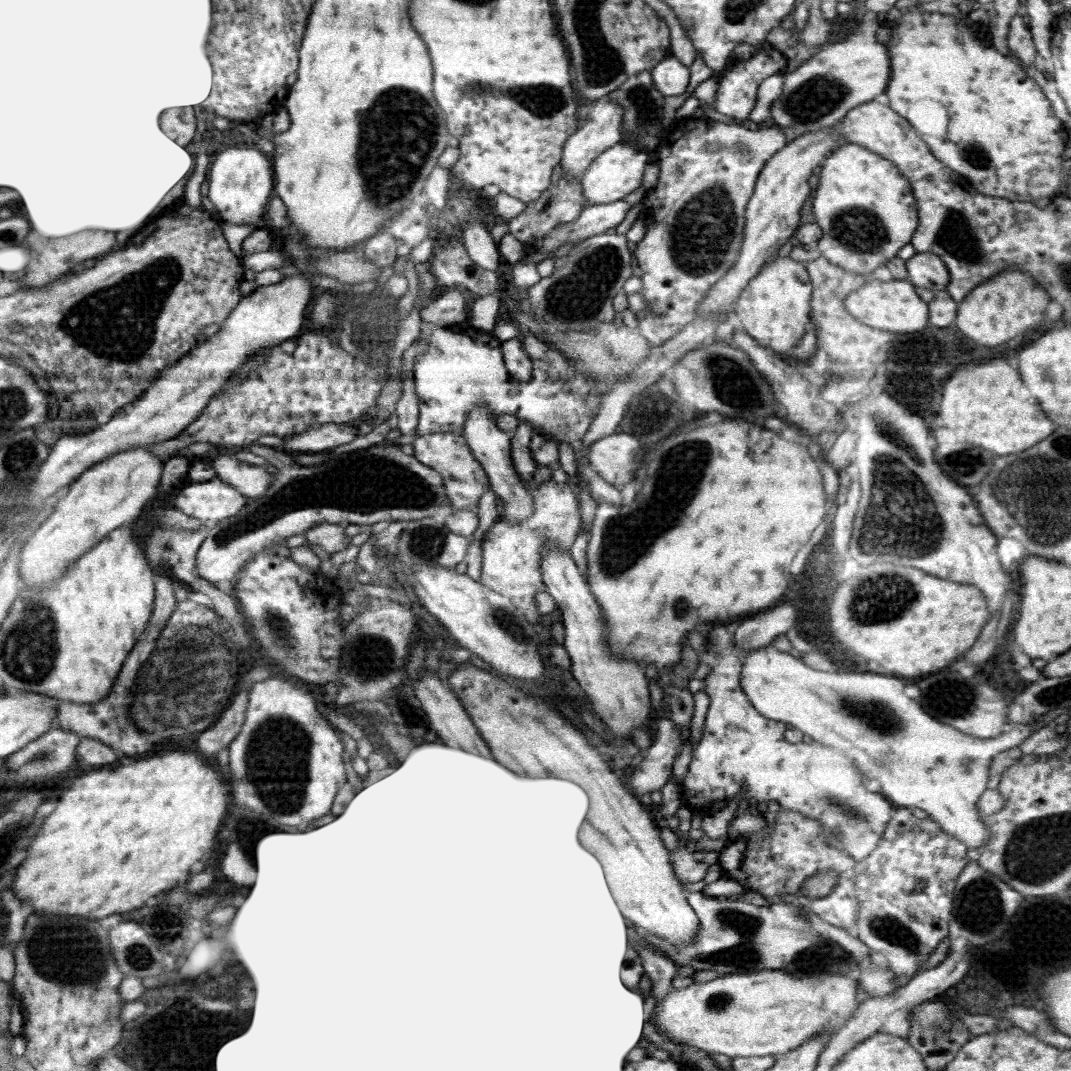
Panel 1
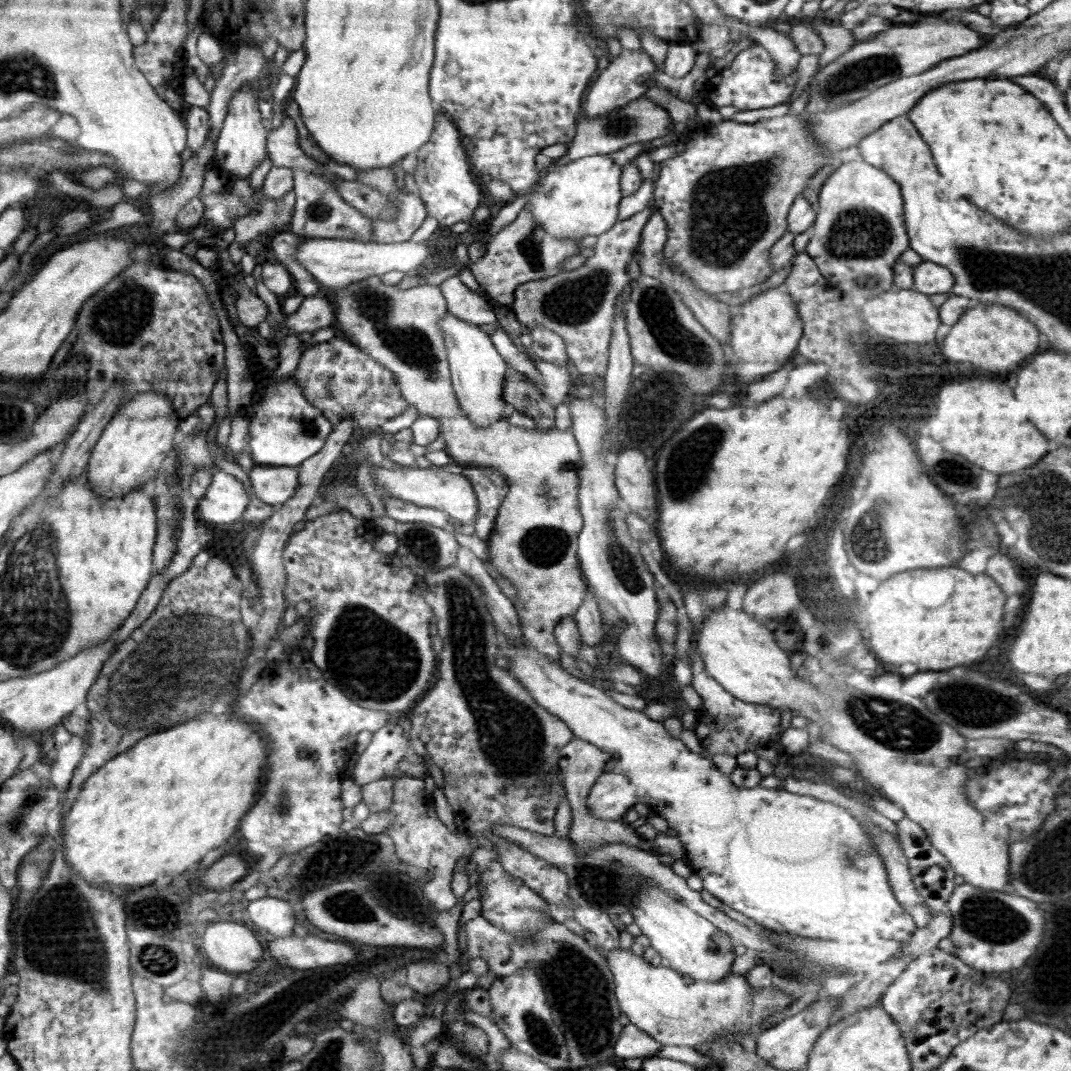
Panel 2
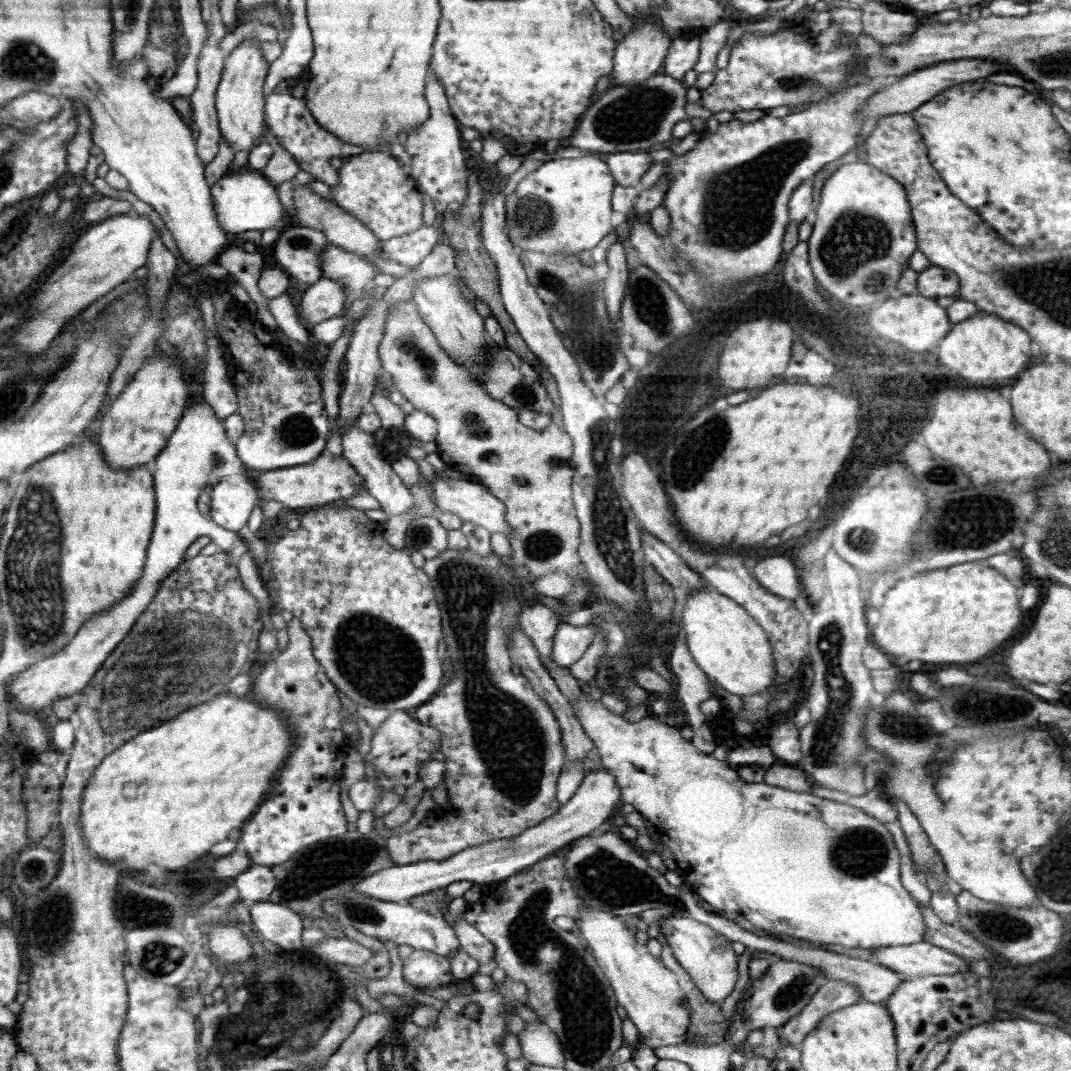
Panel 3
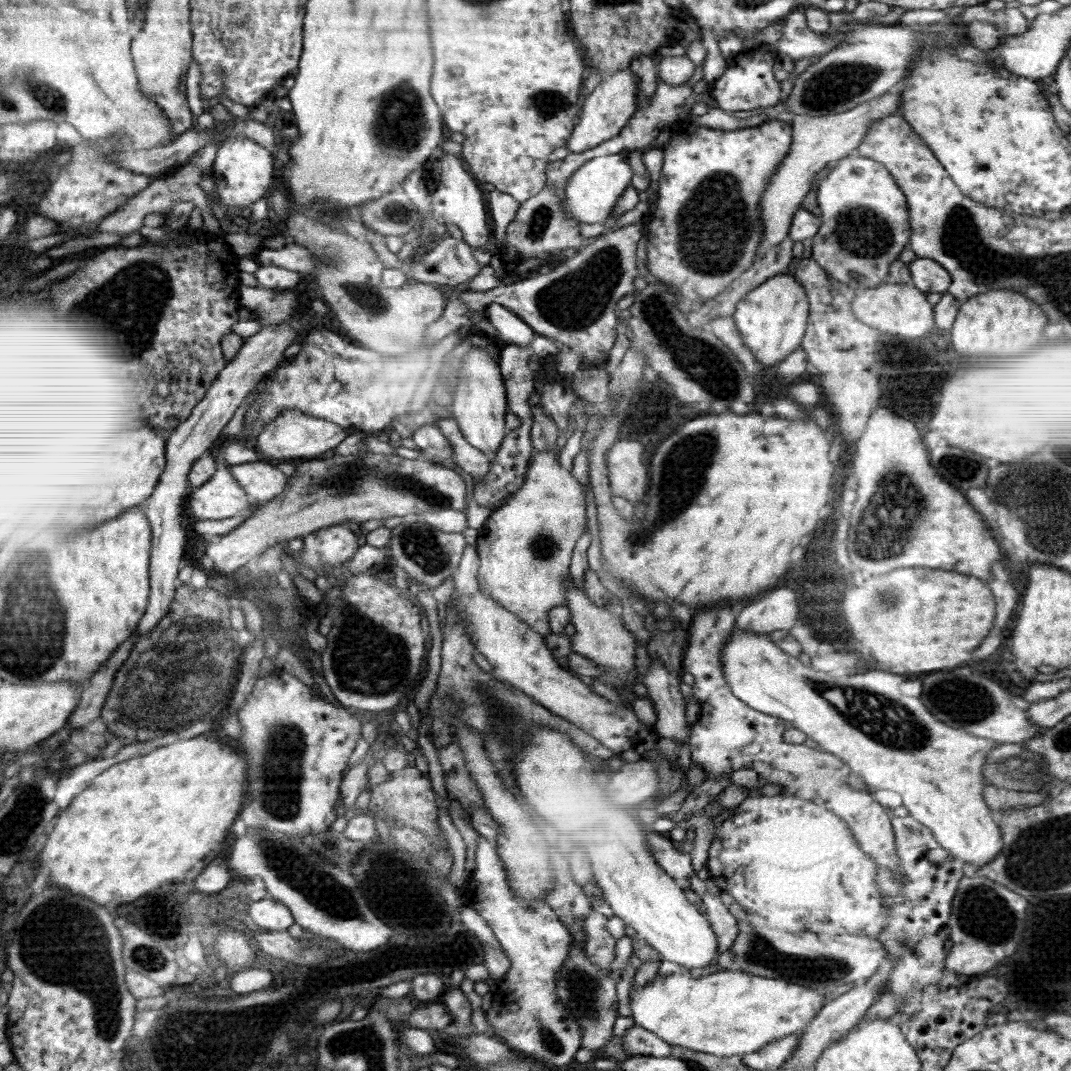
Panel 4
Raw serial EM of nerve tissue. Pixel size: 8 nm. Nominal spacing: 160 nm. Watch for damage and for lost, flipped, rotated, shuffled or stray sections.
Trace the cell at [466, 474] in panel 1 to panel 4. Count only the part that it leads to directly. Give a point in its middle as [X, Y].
[431, 441]

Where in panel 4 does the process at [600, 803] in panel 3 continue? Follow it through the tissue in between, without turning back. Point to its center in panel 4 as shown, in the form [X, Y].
[635, 782]

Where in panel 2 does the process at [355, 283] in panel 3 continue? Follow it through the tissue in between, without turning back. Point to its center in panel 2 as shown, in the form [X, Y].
[335, 262]

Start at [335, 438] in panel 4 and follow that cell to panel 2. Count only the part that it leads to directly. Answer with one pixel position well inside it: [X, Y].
[285, 430]

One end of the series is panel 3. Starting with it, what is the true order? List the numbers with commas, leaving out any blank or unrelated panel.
3, 2, 4, 1

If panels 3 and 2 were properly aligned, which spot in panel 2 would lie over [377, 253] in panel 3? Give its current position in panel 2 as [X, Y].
[377, 253]

